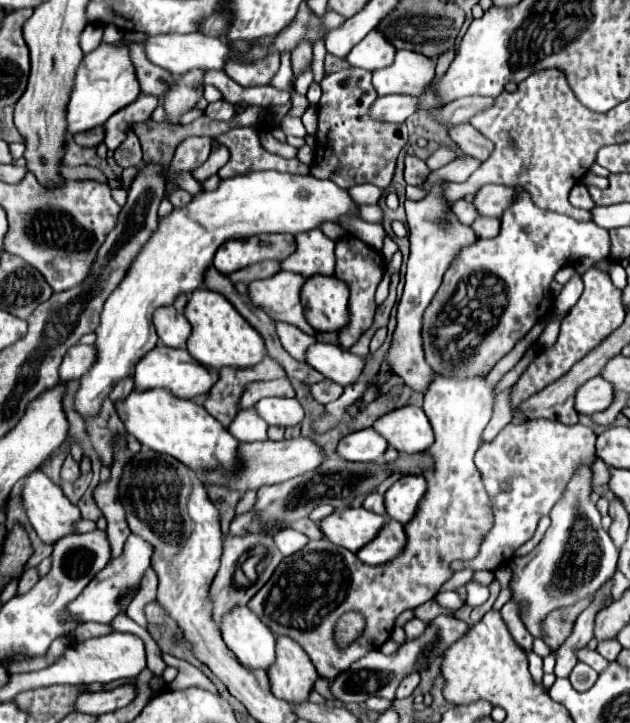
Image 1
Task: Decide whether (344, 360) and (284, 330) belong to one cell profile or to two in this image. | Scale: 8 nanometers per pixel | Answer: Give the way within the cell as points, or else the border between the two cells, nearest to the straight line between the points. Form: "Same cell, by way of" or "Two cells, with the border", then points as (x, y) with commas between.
Two cells, with the border (305, 362), (306, 349), (312, 343), (315, 343), (319, 339)

